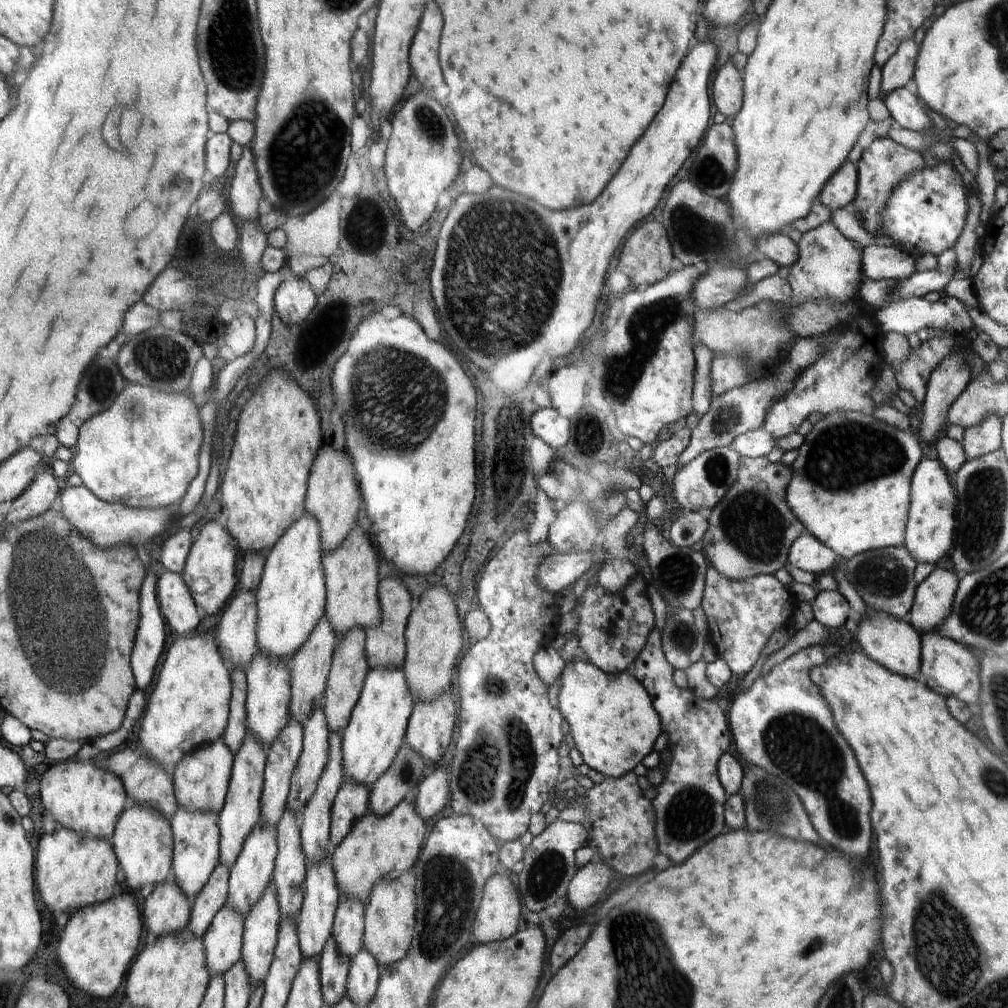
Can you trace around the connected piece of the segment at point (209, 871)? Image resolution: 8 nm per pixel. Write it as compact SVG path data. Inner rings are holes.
M178 808L170 823L175 838L174 872L172 876L183 888L188 899L193 902L194 898L199 897L206 888L211 875L215 873L216 866L219 865L219 858L221 857L219 814Z

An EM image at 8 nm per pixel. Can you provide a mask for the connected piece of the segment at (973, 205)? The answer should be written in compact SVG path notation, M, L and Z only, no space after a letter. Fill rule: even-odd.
M971 195L967 198L966 224L954 244L954 253L958 271L963 272L965 279L970 278L972 262L975 257L975 245L982 237L979 231L981 202L978 196Z

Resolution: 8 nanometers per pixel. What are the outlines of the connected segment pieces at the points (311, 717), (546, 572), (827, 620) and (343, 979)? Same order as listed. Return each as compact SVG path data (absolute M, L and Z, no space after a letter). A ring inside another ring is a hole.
M321 703L320 706L316 706L315 710L312 710L311 714L308 714L306 722L304 722L303 750L298 758L294 773L291 777L291 788L286 808L294 812L298 824L302 823L301 815L304 813L304 808L315 795L323 771L326 769L327 763L330 761L330 735L331 732L329 723L327 722L327 714Z
M593 551L550 554L540 564L538 578L540 586L550 594L558 596L564 590L572 588L583 574L590 570L594 559Z
M843 590L820 591L812 600L814 618L826 628L840 628L853 615Z
M332 938L332 942L327 943L326 949L323 951L323 954L320 954L318 960L323 986L323 995L326 1000L325 1007L327 1004L334 1006L334 1004L338 1004L338 1002L344 998L344 994L347 994L347 975L351 959L348 958L340 948L338 948L338 944L336 944L336 942L334 942L334 938Z

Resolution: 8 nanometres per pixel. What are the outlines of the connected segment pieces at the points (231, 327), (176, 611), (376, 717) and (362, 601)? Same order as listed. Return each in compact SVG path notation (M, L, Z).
M239 313L238 317L227 325L225 344L236 357L251 352L255 346L255 339L255 321L249 313Z
M167 571L158 579L156 588L160 612L172 632L182 637L192 634L200 624L198 606L182 575Z
M371 668L354 706L348 727L343 731L343 752L347 778L354 778L371 789L372 784L387 774L399 750L406 743L406 728L414 709L415 698L402 668Z
M354 526L348 538L344 538L343 545L336 552L326 554L326 558L328 558L326 613L339 632L339 636L356 629L356 626L364 626L365 632L366 628L378 627L383 617L379 588L376 584L378 556L368 536L358 526Z

